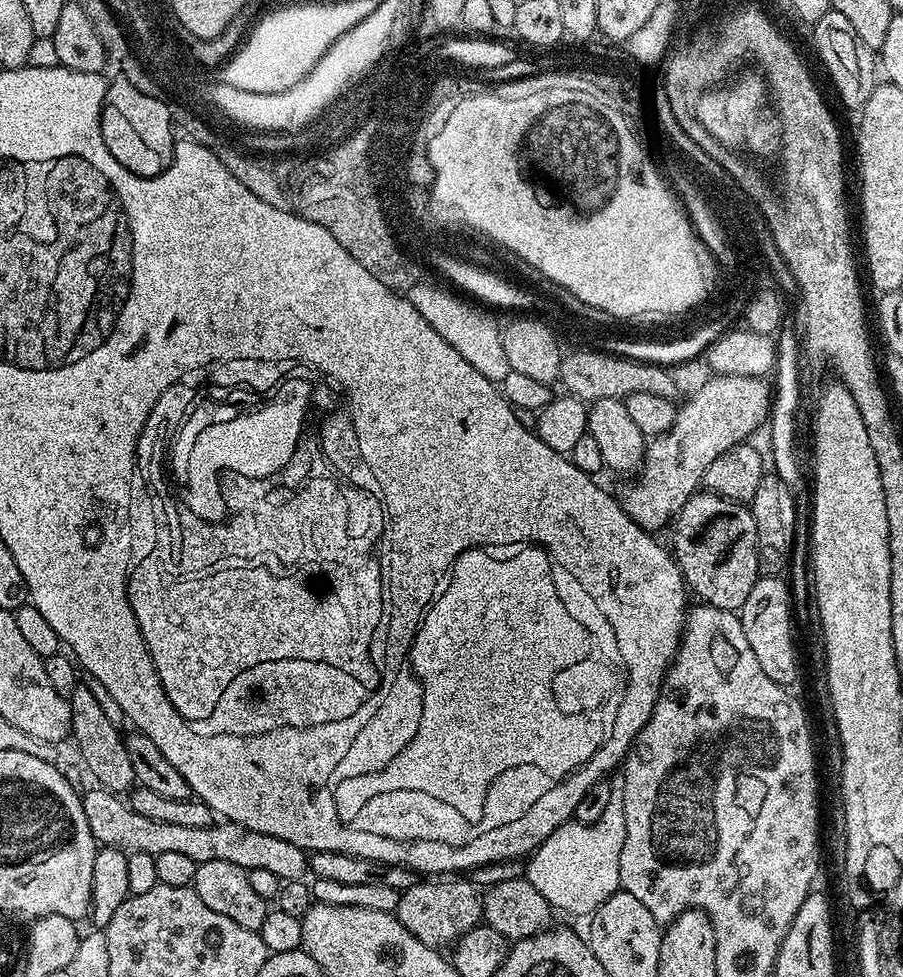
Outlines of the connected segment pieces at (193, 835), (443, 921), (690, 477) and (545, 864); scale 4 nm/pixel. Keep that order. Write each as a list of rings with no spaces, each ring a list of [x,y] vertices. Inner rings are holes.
[[[93,787],[93,792],[84,792],[82,799],[86,810],[86,822],[94,834],[97,845],[119,848],[121,852],[148,852],[152,856],[175,852],[194,858],[194,862],[234,862],[245,870],[271,870],[280,881],[304,880],[310,872],[310,856],[294,842],[286,842],[277,836],[250,830],[241,824],[214,822],[210,826],[170,826],[170,822],[150,822],[142,818],[131,805],[117,793],[106,788]]]
[[[440,878],[437,884],[418,882],[403,889],[394,915],[426,946],[437,950],[455,945],[458,939],[481,923],[484,915],[484,898],[481,885],[468,878]]]
[[[713,375],[688,401],[682,403],[676,409],[674,426],[670,426],[668,432],[660,436],[651,437],[647,441],[644,450],[644,461],[639,469],[638,477],[633,484],[624,488],[624,496],[619,497],[620,505],[626,510],[634,523],[642,526],[645,532],[659,533],[659,528],[664,528],[673,523],[675,517],[679,516],[682,506],[701,487],[706,470],[718,454],[733,448],[735,444],[745,443],[748,436],[760,423],[767,421],[770,416],[770,388],[759,376],[717,376]]]
[[[616,786],[616,789],[608,796],[600,817],[593,824],[576,824],[569,822],[564,824],[546,842],[542,842],[530,856],[526,864],[526,878],[546,898],[546,902],[553,909],[561,908],[564,912],[573,912],[576,916],[587,917],[596,911],[606,898],[610,898],[618,891],[620,886],[620,859],[622,858],[622,846],[626,842],[626,814],[624,813],[624,789]]]

